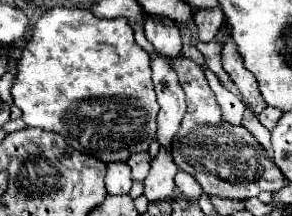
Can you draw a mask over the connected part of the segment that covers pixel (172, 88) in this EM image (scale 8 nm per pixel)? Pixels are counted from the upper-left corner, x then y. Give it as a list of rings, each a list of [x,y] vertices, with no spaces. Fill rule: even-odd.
[[[153,59],[151,69],[153,69],[157,101],[161,105],[161,111],[157,115],[157,125],[159,125],[157,139],[161,145],[171,147],[171,141],[179,131],[185,113],[185,93],[179,85],[177,73],[169,65],[169,59]]]

